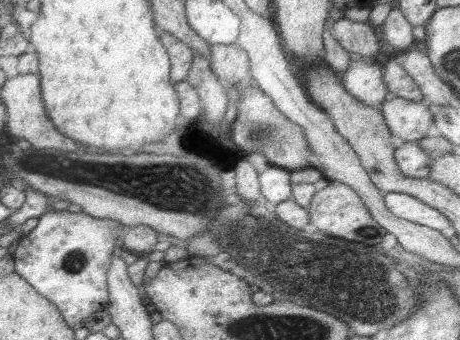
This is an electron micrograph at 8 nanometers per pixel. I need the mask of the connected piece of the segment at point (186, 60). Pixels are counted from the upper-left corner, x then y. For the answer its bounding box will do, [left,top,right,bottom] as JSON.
[158,32,194,84]

